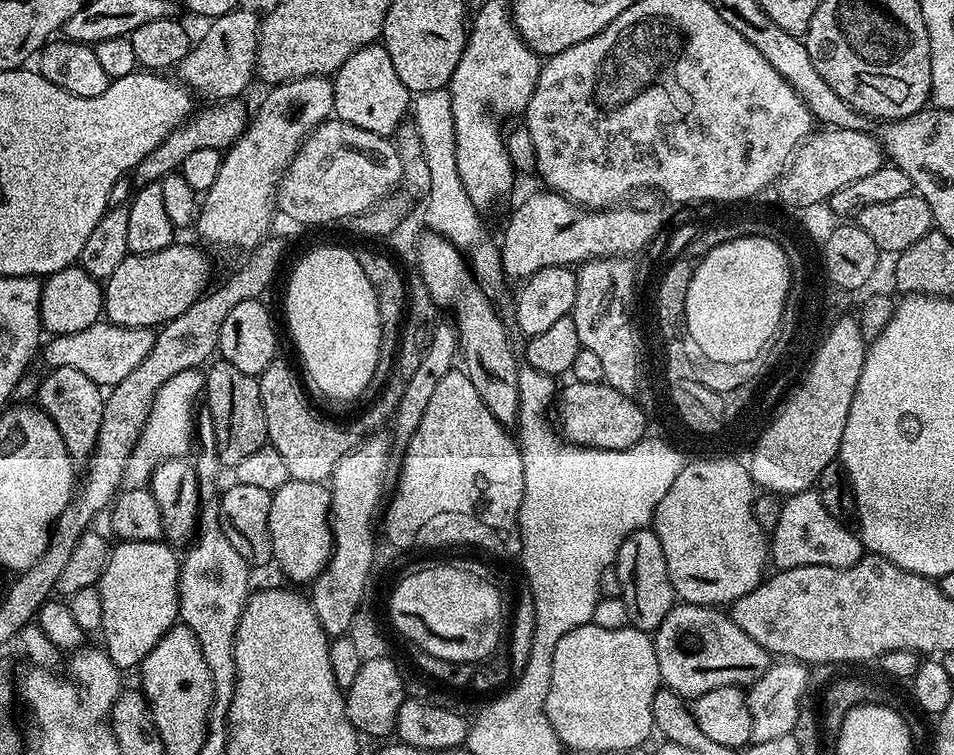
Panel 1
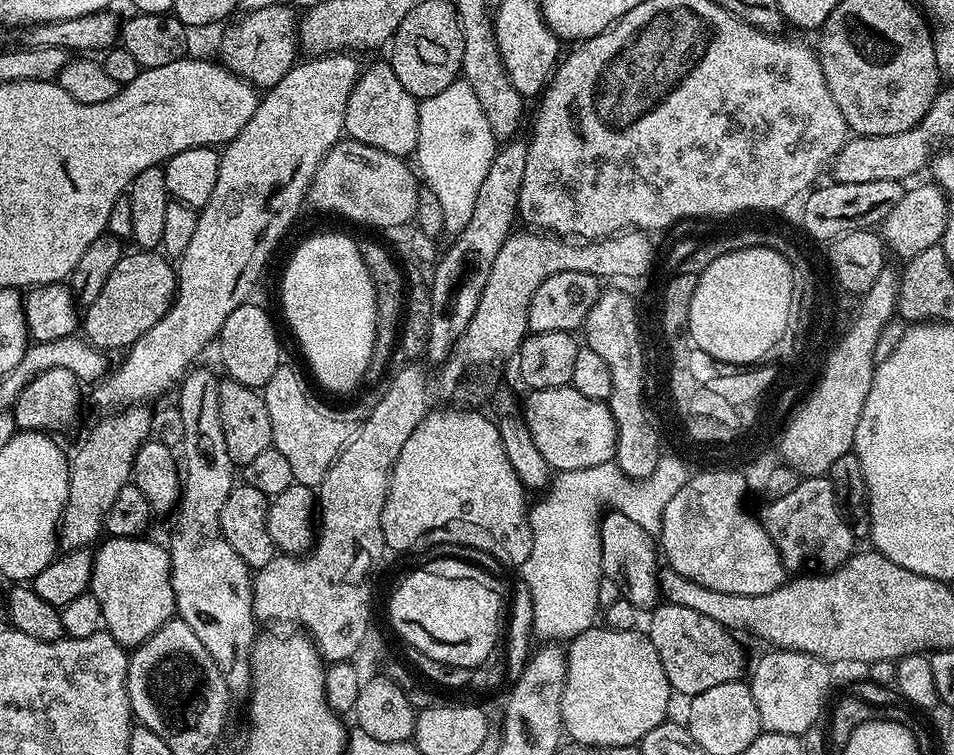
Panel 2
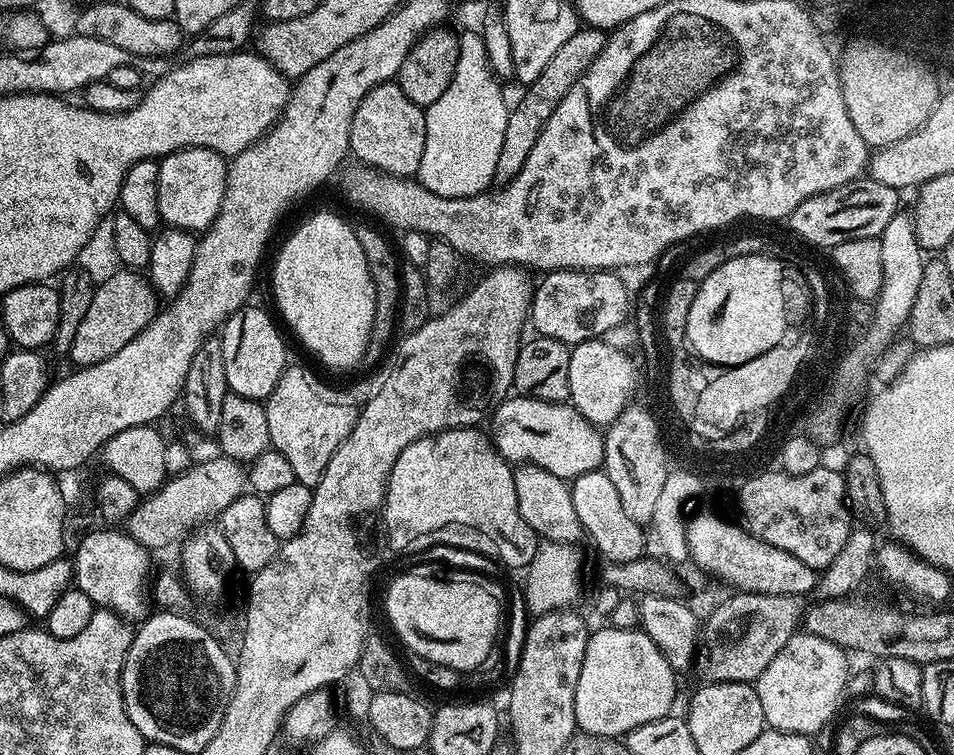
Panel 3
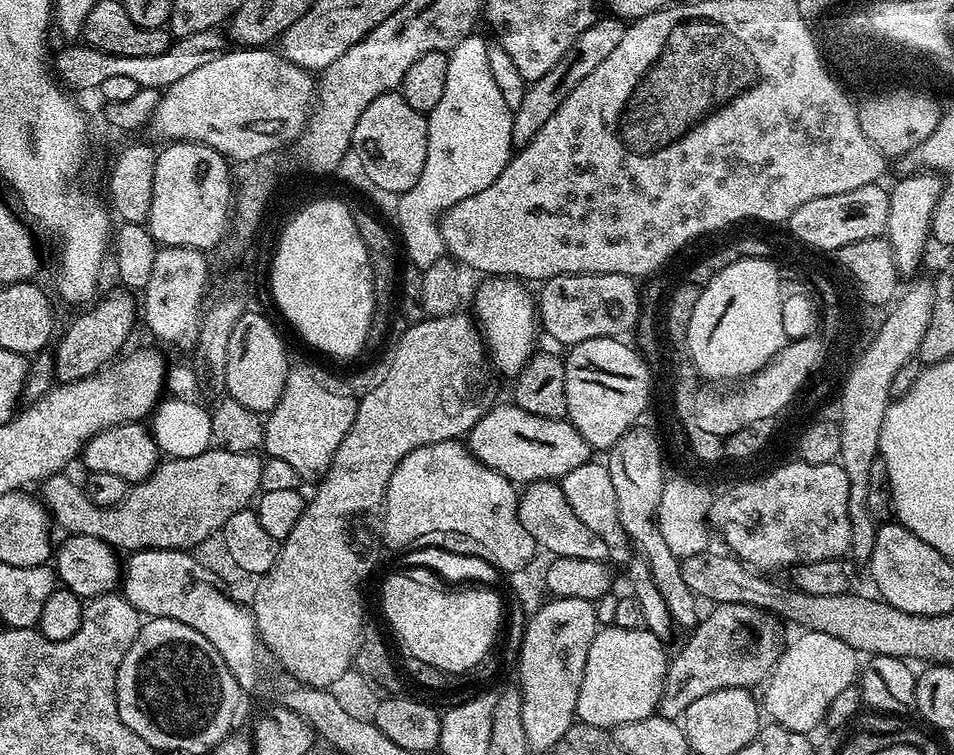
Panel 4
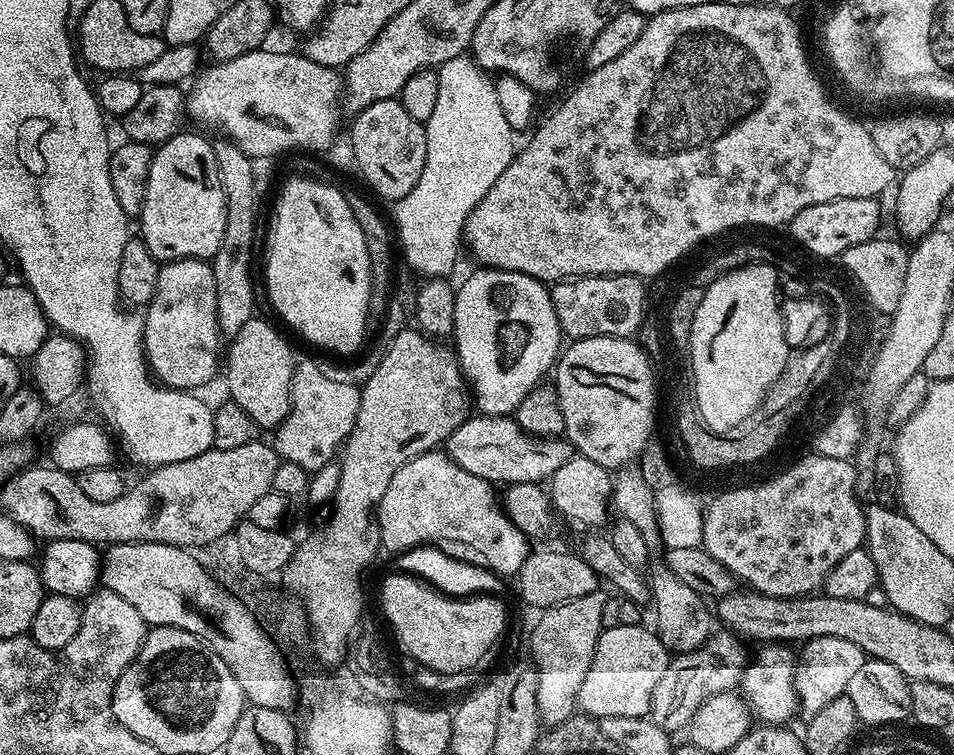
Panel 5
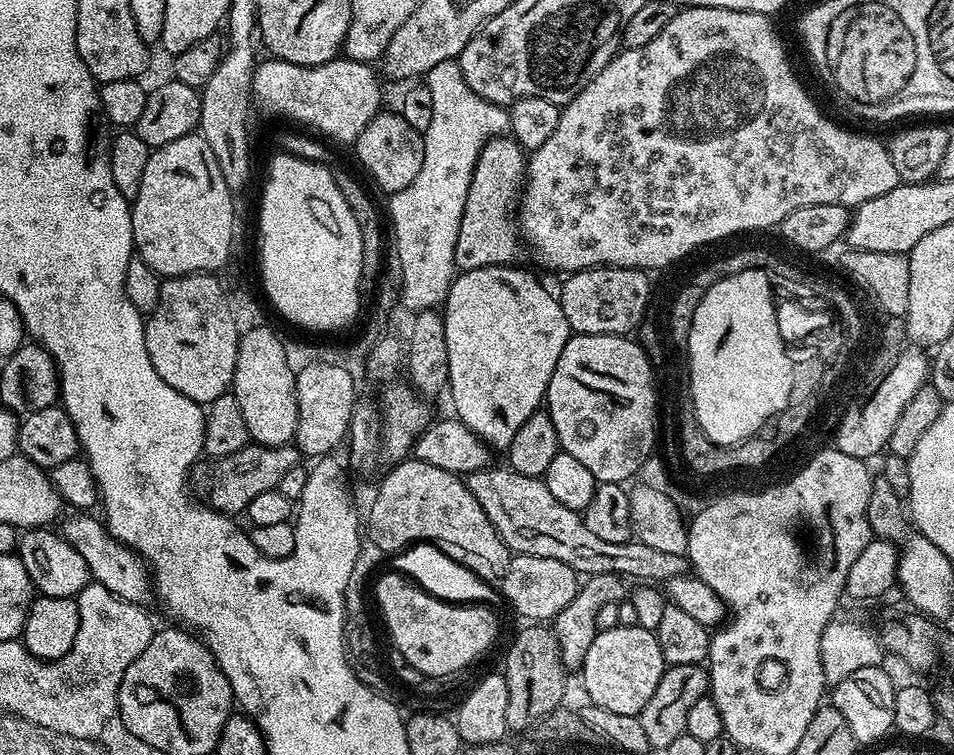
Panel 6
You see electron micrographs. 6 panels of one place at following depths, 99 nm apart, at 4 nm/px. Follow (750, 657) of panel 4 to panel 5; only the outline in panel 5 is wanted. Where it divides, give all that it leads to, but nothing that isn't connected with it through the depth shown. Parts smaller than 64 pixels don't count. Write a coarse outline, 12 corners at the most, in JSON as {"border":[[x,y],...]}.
{"border":[[735,632],[673,655],[650,719],[676,734],[750,664]]}

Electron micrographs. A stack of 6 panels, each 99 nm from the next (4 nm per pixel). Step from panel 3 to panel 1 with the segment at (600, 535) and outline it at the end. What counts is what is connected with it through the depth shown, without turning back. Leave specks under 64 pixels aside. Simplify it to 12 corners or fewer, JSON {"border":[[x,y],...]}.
{"border":[[655,530],[630,533],[614,567],[629,625],[655,633],[678,600]]}

